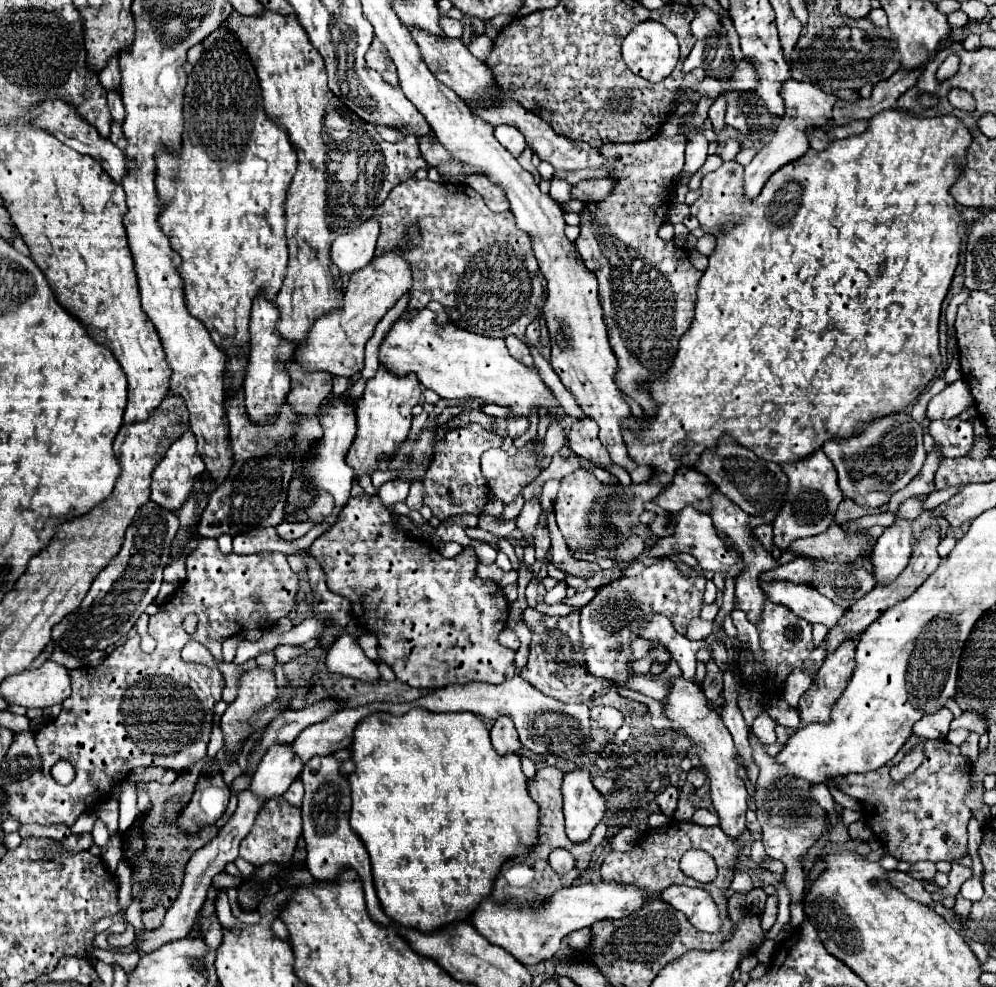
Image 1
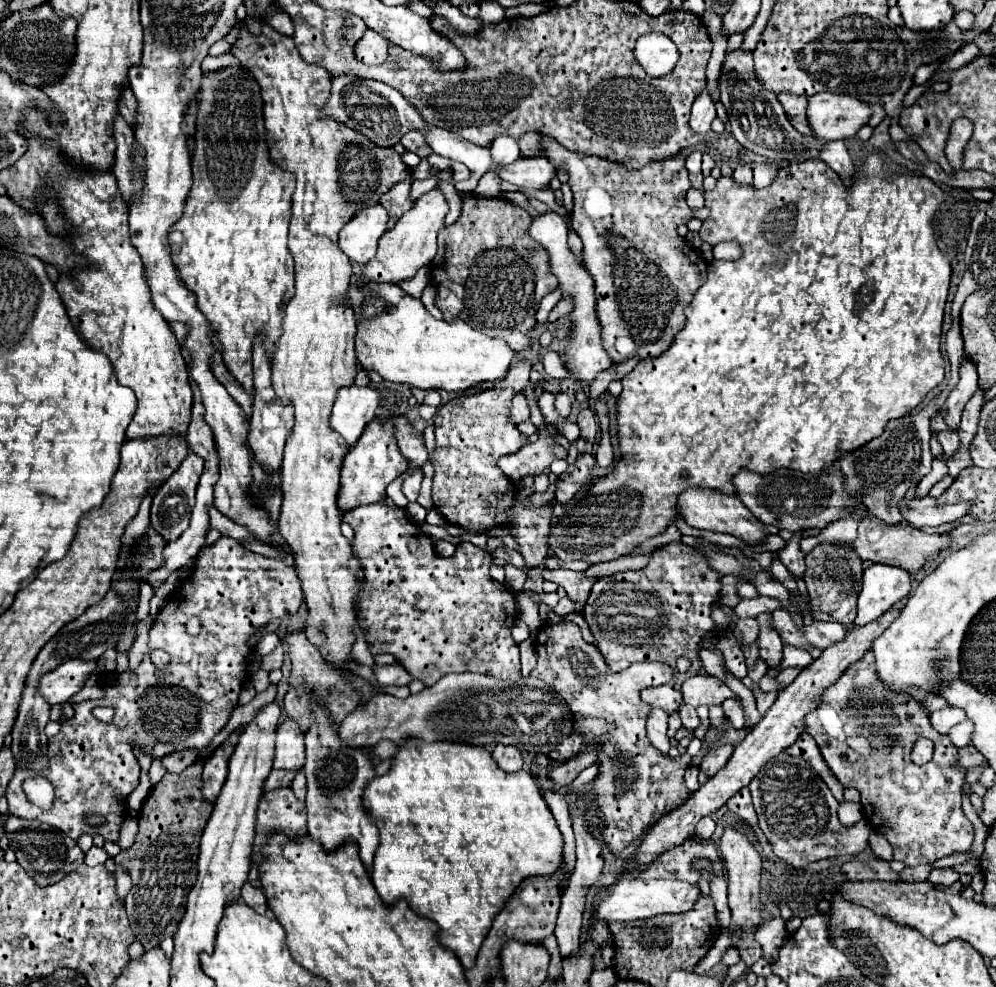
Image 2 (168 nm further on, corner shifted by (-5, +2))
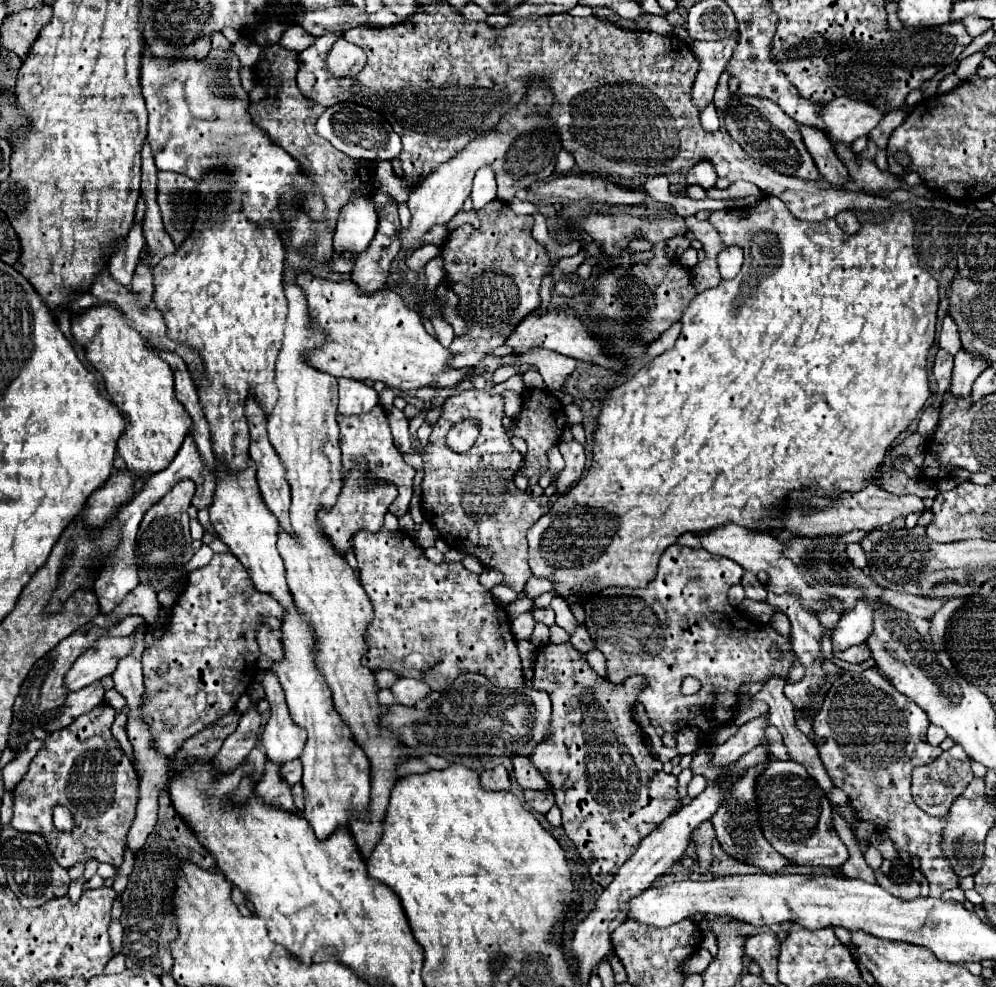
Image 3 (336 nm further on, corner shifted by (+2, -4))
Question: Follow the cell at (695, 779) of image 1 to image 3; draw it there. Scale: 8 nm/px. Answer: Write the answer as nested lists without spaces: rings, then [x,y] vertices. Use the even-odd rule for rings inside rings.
[[[762,715],[762,717],[756,717],[752,721],[748,721],[746,725],[742,725],[726,743],[722,743],[714,757],[712,757],[712,763],[714,765],[728,765],[728,763],[734,763],[736,759],[740,759],[740,755],[746,755],[748,751],[752,751],[752,747],[756,747],[756,743],[764,743],[766,733],[764,729],[768,727],[768,715]]]

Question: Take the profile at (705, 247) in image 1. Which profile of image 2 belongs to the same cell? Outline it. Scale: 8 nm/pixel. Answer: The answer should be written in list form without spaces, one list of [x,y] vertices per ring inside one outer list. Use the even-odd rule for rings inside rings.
[[[733,241],[717,243],[717,245],[713,245],[713,257],[715,259],[737,259],[737,257],[741,257],[739,245]]]

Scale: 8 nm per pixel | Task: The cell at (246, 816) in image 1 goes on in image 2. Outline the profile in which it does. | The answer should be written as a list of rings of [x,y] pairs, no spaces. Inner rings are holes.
[[[271,771],[271,775],[267,777],[267,781],[263,783],[263,793],[271,793],[275,789],[281,787],[289,787],[293,781],[295,773],[287,773],[287,771]]]

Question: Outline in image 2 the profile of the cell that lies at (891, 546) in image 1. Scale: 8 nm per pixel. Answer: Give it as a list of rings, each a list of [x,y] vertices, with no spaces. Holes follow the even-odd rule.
[[[873,563],[863,573],[863,589],[857,601],[855,625],[865,625],[909,595],[911,575],[905,569]]]

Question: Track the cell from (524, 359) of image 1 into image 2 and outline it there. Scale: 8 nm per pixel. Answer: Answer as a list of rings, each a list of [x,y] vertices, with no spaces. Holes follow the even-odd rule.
[[[517,359],[511,363],[507,377],[495,383],[495,387],[441,405],[435,415],[437,447],[431,457],[435,467],[435,509],[449,523],[455,523],[473,533],[485,533],[491,527],[511,525],[511,535],[521,545],[521,555],[525,557],[527,569],[541,567],[549,555],[547,533],[551,529],[551,509],[547,505],[533,509],[529,501],[515,503],[515,487],[511,481],[507,481],[495,463],[501,455],[515,453],[527,443],[527,437],[521,435],[515,423],[509,419],[507,409],[511,407],[515,393],[527,387],[531,365],[533,363],[527,359]]]

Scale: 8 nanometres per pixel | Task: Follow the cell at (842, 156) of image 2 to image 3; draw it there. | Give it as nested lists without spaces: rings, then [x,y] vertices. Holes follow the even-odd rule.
[[[852,211],[838,213],[838,215],[836,215],[836,223],[838,223],[838,227],[840,227],[844,233],[850,233],[850,235],[854,235],[854,233],[860,231],[860,223],[858,223],[858,219],[854,217]]]

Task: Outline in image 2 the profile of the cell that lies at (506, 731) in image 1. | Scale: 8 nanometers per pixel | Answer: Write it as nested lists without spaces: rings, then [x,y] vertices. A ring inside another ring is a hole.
[[[497,743],[493,749],[493,757],[503,771],[519,771],[523,765],[523,755],[515,745]]]

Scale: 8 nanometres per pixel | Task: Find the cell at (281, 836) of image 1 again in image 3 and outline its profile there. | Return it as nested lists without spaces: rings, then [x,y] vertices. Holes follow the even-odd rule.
[[[266,759],[264,779],[260,779],[260,783],[256,785],[256,793],[266,803],[296,813],[292,793],[290,793],[290,785],[284,783],[284,779],[280,779],[280,767],[276,767],[276,763],[272,763],[270,759]]]

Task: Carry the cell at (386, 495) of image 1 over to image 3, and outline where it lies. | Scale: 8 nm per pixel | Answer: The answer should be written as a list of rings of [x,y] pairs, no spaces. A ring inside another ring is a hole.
[[[376,405],[372,411],[362,415],[336,415],[340,425],[340,451],[342,451],[342,477],[346,477],[352,469],[358,467],[360,459],[366,459],[368,479],[372,483],[392,483],[398,489],[398,497],[394,499],[390,513],[402,517],[408,511],[412,499],[412,479],[416,471],[402,459],[402,453],[396,449],[392,441],[392,433],[388,427],[388,413],[382,405]]]

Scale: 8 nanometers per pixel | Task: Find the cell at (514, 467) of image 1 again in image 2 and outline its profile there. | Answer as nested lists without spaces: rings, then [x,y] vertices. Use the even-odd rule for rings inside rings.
[[[551,427],[539,429],[539,439],[535,443],[523,445],[517,453],[511,453],[499,461],[501,471],[507,479],[513,481],[513,485],[521,485],[521,479],[527,475],[539,475],[543,473],[555,459],[565,459],[567,449],[557,445],[551,439]]]

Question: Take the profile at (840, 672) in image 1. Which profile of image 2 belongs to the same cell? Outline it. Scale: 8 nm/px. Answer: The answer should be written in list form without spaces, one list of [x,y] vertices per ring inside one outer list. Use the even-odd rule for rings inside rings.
[[[867,651],[855,665],[847,667],[843,675],[821,693],[819,705],[805,717],[805,731],[817,741],[825,763],[839,779],[839,783],[861,793],[863,817],[877,833],[881,833],[891,843],[895,861],[903,861],[907,867],[915,867],[921,863],[933,863],[955,851],[967,851],[971,847],[973,825],[961,809],[961,787],[965,783],[965,771],[957,767],[959,749],[949,741],[947,735],[939,735],[937,731],[933,731],[929,713],[919,701],[903,695],[897,697],[877,681],[873,651]],[[897,737],[901,737],[901,745],[889,745],[889,741]],[[919,737],[931,739],[935,743],[935,753],[927,765],[913,767],[909,751]]]

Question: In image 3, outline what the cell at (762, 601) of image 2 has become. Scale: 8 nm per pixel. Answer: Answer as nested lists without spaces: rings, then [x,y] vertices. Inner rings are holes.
[[[776,613],[774,617],[772,617],[772,627],[778,631],[778,633],[782,633],[782,635],[790,635],[790,623],[788,623],[788,617],[784,615],[784,613]]]

